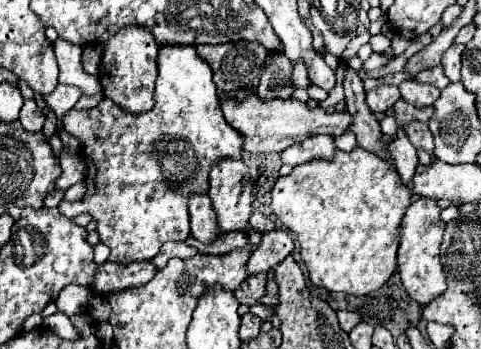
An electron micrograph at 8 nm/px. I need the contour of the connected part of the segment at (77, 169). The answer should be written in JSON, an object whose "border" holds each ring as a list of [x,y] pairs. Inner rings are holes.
{"border":[[[66,149],[62,151],[62,157],[60,157],[60,167],[62,167],[62,173],[60,177],[56,179],[56,189],[68,189],[72,187],[74,183],[82,181],[84,179],[84,161],[80,157],[72,157],[66,153]]]}

